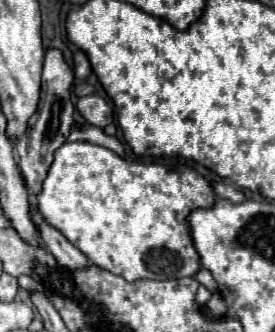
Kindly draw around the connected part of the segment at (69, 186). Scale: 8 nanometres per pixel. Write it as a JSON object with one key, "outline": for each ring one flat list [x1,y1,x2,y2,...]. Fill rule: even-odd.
{"outline":[[74,141,74,143,64,143,62,147,56,149,54,153,54,161,46,173,46,179,42,181,42,191,36,195,36,209,38,213,42,215,44,223,48,223,50,227,58,229,76,249,80,249,96,267,100,269,106,269,114,275,120,275,124,277,126,281,136,281,136,279,180,279,180,277,192,277,196,275,196,271,200,269,200,257,192,245,192,239,190,239,190,231,186,227,186,217,190,211,194,209,200,209,200,207,210,207,212,203,216,201,216,195,210,187,210,183,200,175,196,173,192,167,182,168,181,171,174,171,166,169,166,166,156,163,138,163,138,161,124,161,122,157,118,157,116,153,112,153,110,149,106,147,100,147,100,145,92,145,92,143,86,143,86,141]]}

